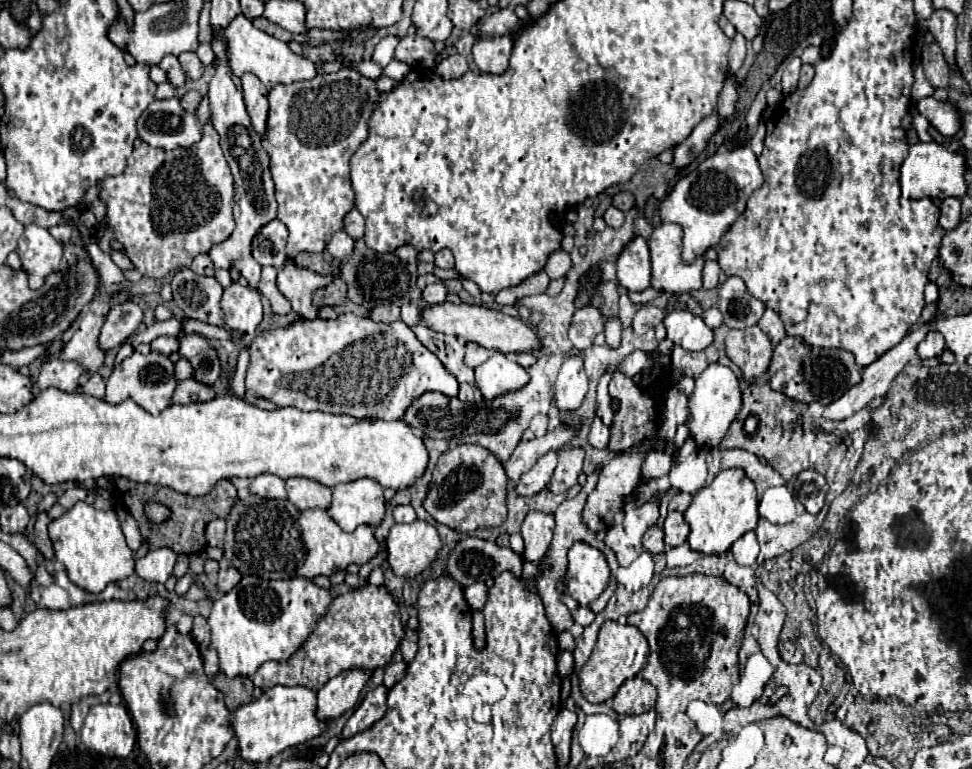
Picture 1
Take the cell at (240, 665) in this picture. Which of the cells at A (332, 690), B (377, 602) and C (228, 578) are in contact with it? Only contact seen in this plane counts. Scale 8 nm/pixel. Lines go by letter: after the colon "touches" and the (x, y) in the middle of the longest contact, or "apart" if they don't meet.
A: apart
B: touches (300, 646)
C: touches (232, 588)

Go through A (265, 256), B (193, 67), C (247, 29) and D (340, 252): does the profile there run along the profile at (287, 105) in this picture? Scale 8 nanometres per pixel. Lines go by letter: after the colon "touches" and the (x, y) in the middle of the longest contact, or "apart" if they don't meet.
A: touches (287, 237)
B: apart
C: touches (292, 82)
D: touches (331, 238)

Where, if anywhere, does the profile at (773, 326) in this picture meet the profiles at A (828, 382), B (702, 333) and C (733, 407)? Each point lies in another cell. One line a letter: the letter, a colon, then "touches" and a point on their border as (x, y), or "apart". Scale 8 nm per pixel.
A: touches (779, 341)
B: apart
C: apart

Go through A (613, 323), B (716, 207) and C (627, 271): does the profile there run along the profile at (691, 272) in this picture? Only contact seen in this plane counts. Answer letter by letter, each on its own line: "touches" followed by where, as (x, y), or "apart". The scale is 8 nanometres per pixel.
A: apart
B: touches (682, 244)
C: touches (650, 262)

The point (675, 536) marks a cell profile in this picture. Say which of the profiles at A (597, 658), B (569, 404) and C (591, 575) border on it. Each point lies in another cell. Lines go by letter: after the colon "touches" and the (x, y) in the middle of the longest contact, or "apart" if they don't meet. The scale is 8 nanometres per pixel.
A: apart
B: apart
C: apart

